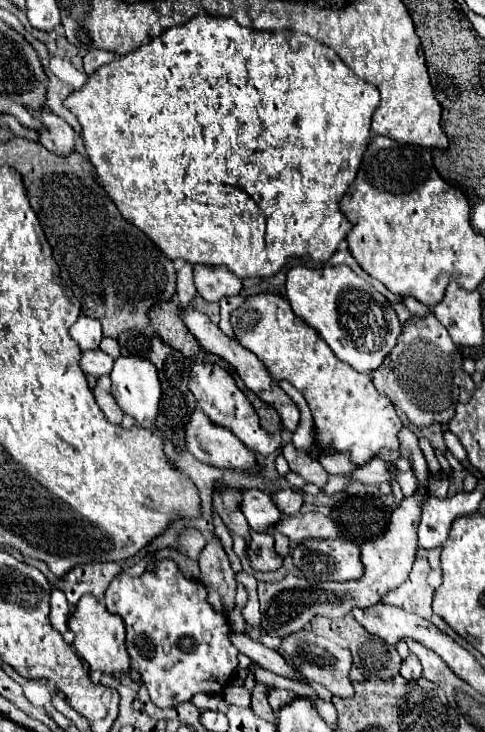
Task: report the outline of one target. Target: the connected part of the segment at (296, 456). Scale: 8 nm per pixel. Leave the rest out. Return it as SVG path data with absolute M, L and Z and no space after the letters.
M287 442L283 446L283 456L289 462L289 468L299 474L305 482L315 484L315 486L325 486L329 474L325 472L325 468L319 464L317 458L313 458L309 452L305 450L297 450L293 448L291 442Z

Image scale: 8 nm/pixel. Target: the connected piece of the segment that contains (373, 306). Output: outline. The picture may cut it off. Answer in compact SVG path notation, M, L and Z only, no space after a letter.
M295 266L287 272L285 288L293 312L321 334L339 360L353 366L357 372L373 372L379 368L401 334L399 318L389 300L349 266Z

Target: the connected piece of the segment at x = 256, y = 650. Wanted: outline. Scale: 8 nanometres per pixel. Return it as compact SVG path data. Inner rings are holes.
M233 632L231 634L231 642L237 646L237 650L245 656L249 656L253 662L257 662L259 666L263 666L265 670L271 670L279 676L285 676L285 678L291 678L295 682L303 682L303 676L301 674L295 674L295 670L291 670L291 666L287 666L287 662L281 658L279 652L259 644L259 642L253 642L251 638L247 638L245 634L237 634Z

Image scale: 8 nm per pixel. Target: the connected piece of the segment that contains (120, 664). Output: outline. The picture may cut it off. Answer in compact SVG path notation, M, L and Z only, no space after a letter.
M91 594L83 596L79 606L73 608L69 618L69 630L75 634L73 646L77 654L89 664L91 670L99 670L105 674L117 674L129 670L129 654L125 650L125 626L123 620L115 614L109 614L107 608L97 602Z

